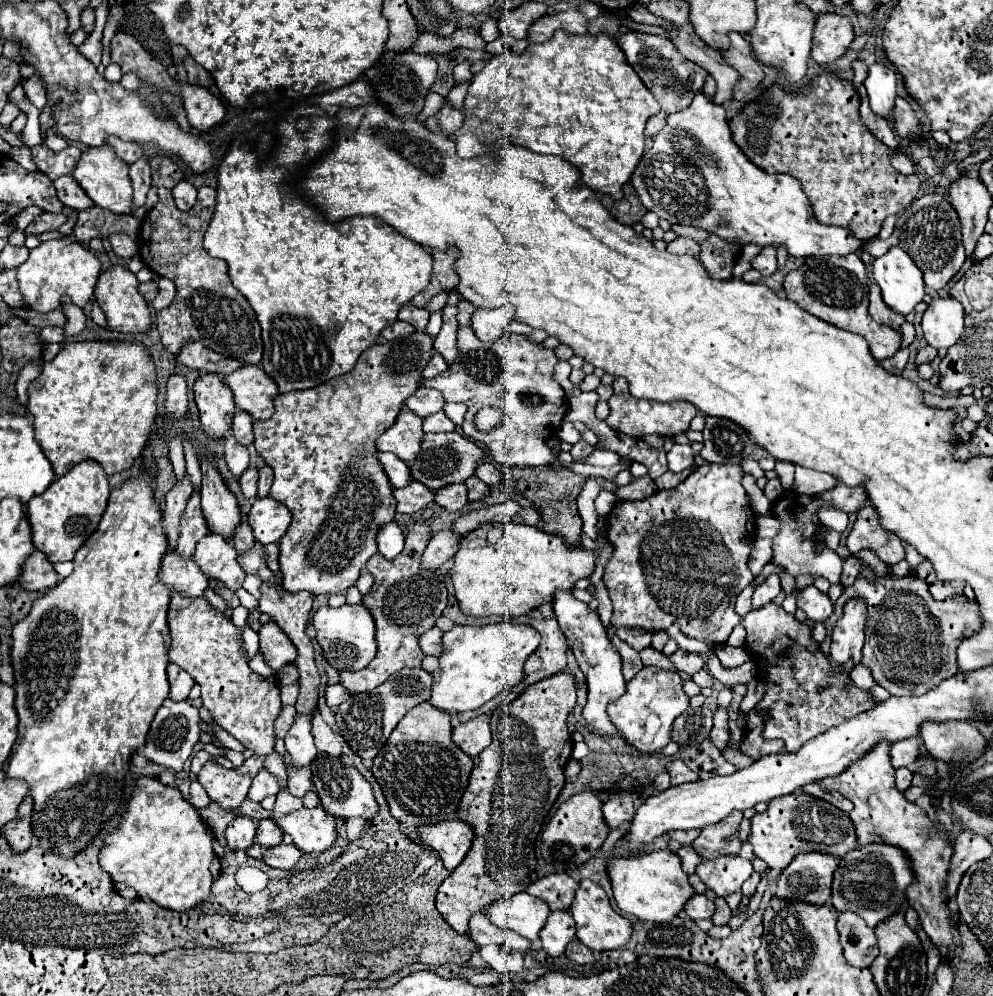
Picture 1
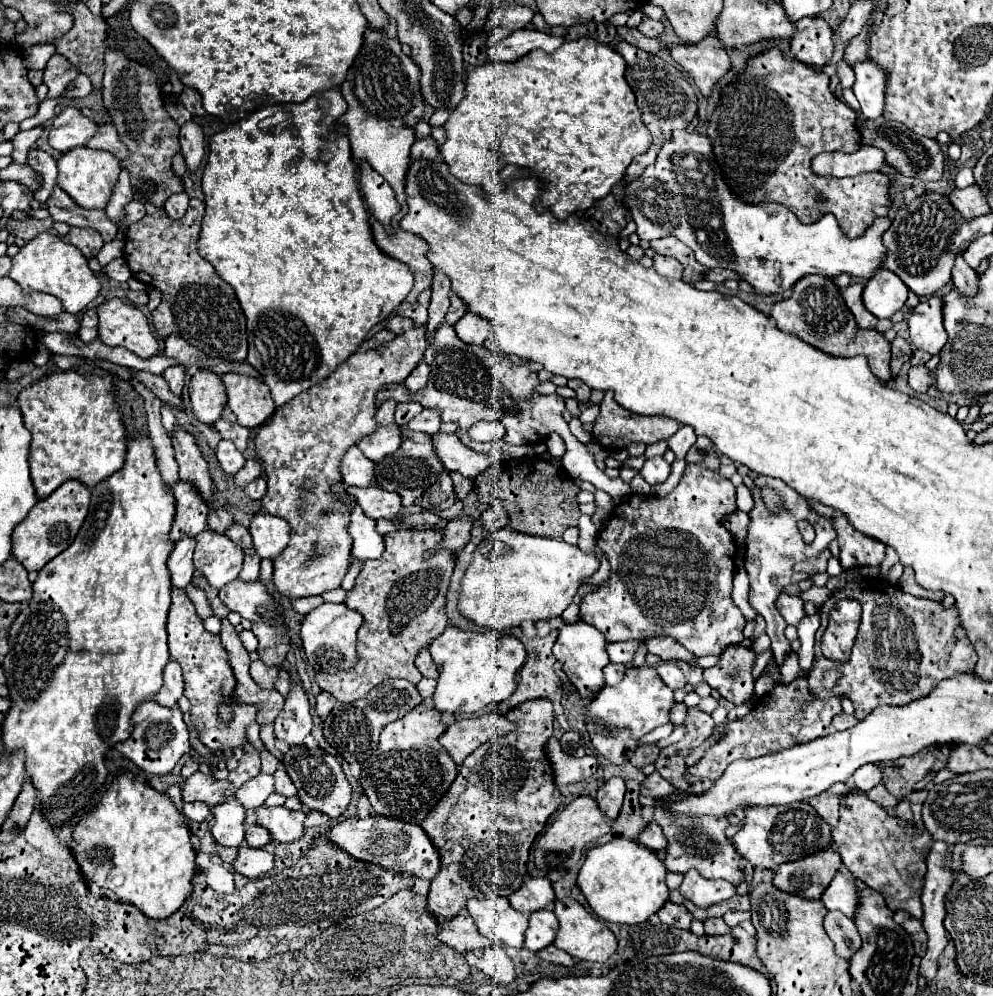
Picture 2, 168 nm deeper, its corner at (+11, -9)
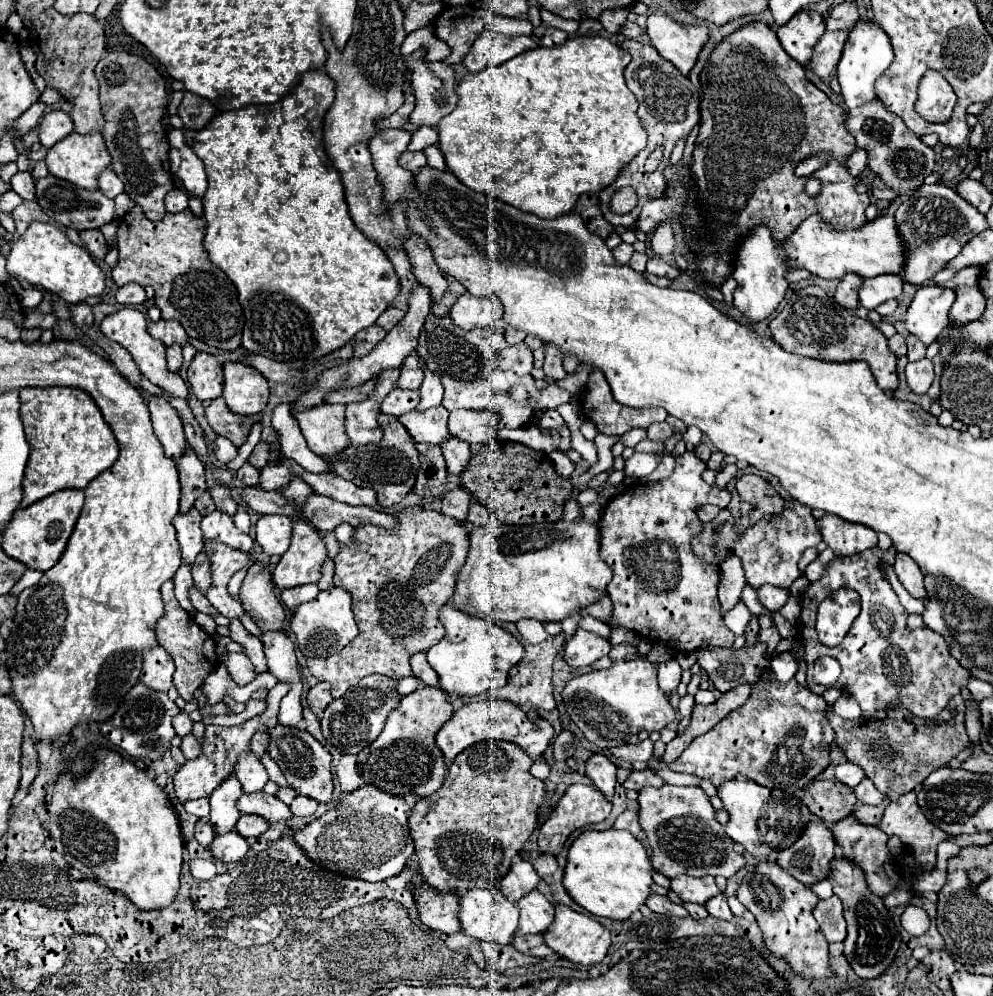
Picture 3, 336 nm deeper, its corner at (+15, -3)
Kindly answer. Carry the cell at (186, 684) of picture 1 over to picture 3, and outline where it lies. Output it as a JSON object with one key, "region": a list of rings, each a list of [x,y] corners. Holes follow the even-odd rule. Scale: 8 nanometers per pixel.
{"region":[[[158,645],[144,653],[140,681],[146,687],[150,687],[154,691],[168,693],[168,689],[172,687],[172,675],[174,675],[174,661],[168,655],[168,651],[164,651],[164,647]]]}

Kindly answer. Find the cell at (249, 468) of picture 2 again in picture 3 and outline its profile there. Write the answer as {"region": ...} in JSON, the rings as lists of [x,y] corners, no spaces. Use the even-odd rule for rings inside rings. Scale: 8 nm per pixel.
{"region":[[[258,443],[256,447],[254,447],[254,451],[252,451],[252,455],[248,457],[248,463],[252,463],[252,467],[256,467],[256,469],[262,469],[268,461],[270,461],[270,445],[268,443]]]}

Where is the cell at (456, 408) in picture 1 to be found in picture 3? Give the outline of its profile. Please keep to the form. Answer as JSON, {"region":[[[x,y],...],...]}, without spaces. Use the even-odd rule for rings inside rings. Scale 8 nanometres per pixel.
{"region":[[[458,409],[450,413],[448,429],[452,437],[458,437],[466,443],[488,443],[496,437],[494,423],[498,421],[498,415],[488,411],[466,411]]]}

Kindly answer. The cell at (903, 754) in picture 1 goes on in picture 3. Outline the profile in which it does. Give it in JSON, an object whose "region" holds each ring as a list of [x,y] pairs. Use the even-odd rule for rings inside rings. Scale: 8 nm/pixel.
{"region":[[[848,761],[836,765],[836,779],[840,779],[842,783],[848,783],[850,787],[856,787],[864,777],[866,777],[864,771],[860,767],[848,763]]]}

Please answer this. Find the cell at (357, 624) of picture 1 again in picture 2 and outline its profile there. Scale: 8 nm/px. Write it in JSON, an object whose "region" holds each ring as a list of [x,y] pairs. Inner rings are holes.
{"region":[[[322,603],[318,609],[312,609],[300,629],[302,645],[308,663],[316,671],[328,671],[328,673],[338,673],[344,669],[350,669],[356,663],[356,633],[362,625],[362,615],[358,611],[348,609],[344,603],[334,605],[334,603]]]}

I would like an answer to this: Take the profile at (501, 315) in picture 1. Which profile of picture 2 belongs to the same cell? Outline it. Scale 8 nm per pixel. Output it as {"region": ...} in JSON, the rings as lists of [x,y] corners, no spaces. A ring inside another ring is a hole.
{"region":[[[468,311],[468,313],[454,325],[454,329],[456,329],[458,337],[464,339],[464,343],[476,343],[476,345],[480,345],[480,343],[484,343],[484,341],[490,337],[490,333],[492,333],[492,323],[490,323],[488,319],[484,319],[484,317],[480,317],[480,315]]]}

